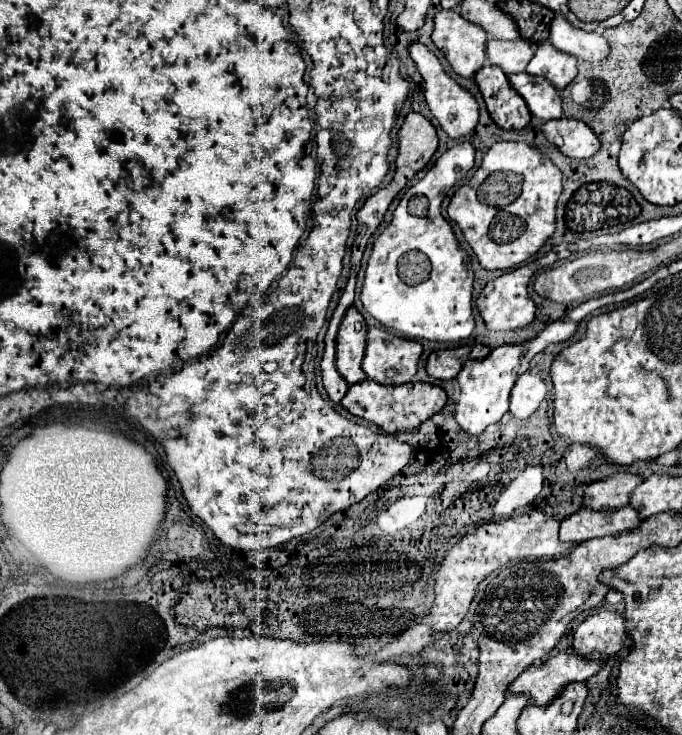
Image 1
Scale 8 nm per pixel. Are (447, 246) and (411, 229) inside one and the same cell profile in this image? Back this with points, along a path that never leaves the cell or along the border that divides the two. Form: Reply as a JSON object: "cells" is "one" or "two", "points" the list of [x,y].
{"cells":"one","points":[[443,255],[417,242]]}

